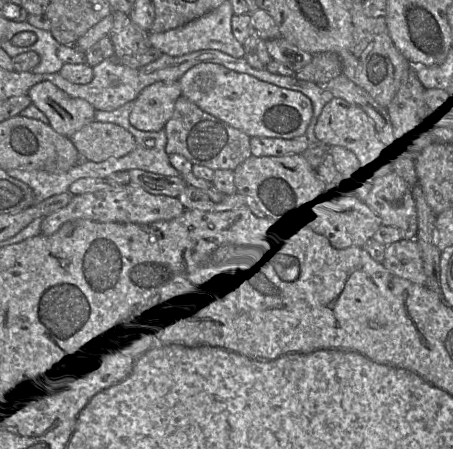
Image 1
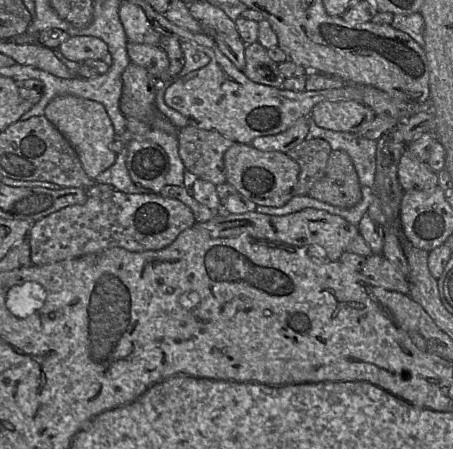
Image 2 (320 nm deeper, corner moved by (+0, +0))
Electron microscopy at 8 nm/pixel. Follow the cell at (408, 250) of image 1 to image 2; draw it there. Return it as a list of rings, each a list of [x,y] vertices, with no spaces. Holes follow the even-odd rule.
[[[372,254],[367,257],[360,272],[372,286],[409,294],[408,278],[383,254]]]

